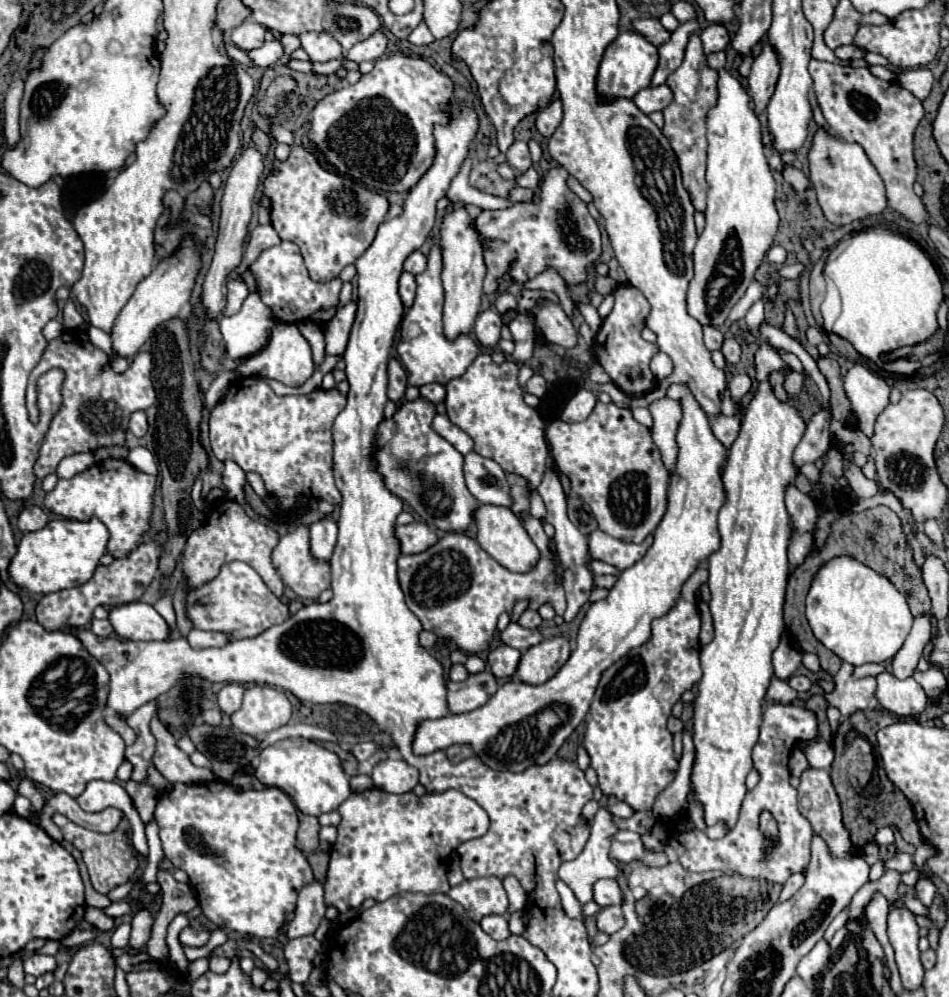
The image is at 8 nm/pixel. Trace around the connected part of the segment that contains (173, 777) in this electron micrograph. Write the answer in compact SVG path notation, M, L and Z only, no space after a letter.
M153 717L151 719L151 731L157 739L157 751L155 751L155 767L165 775L171 783L207 783L213 781L213 773L209 769L195 767L185 751L177 747L175 737L165 729L165 725Z

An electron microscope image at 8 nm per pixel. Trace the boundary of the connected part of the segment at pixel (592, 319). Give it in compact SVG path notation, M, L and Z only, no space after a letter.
M579 304L578 309L590 328L594 332L598 332L601 327L601 323L603 322L603 319L599 317L597 309L591 304Z

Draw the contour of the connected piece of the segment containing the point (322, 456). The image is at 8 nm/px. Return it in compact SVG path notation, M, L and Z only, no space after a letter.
M255 377L235 379L227 391L227 395L219 401L219 405L211 411L209 431L211 431L211 447L217 459L235 461L243 471L255 471L265 481L265 489L273 493L277 499L291 507L295 497L319 497L333 505L339 505L339 491L335 487L335 479L331 475L331 423L335 415L343 409L345 397L337 391L315 389L309 395L297 397L277 397L267 383Z

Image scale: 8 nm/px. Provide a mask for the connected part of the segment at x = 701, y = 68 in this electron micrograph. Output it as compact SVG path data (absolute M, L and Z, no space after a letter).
M691 35L691 43L687 43L685 59L667 77L667 87L673 91L673 101L667 109L663 109L665 127L663 135L671 143L687 193L691 195L695 211L705 211L705 197L707 197L707 183L705 183L705 159L707 159L707 133L705 133L705 115L715 105L717 99L717 71L709 69L707 57L703 55L703 47L699 43L699 35Z

